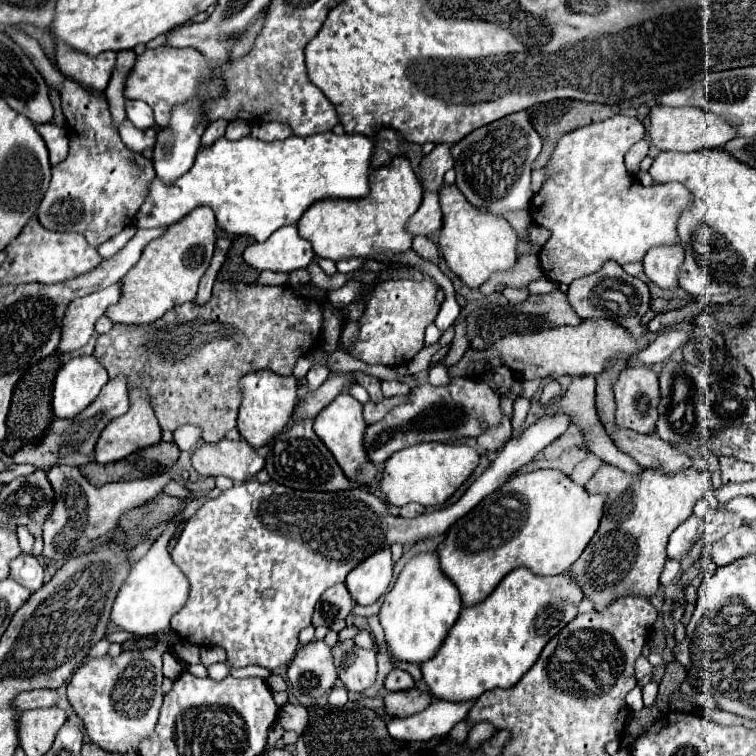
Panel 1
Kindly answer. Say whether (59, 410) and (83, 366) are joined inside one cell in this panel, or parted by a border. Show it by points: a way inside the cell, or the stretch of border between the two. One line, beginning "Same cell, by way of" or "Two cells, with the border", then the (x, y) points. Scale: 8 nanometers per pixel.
Same cell, by way of (74, 390)

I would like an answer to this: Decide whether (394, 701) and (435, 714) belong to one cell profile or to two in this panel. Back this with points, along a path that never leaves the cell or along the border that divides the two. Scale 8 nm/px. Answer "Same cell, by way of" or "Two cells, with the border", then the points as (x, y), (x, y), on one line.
Two cells, with the border (385, 716), (389, 718), (404, 718), (414, 716), (415, 714), (418, 714), (419, 712), (425, 710), (427, 706), (430, 706), (432, 704), (433, 699)

